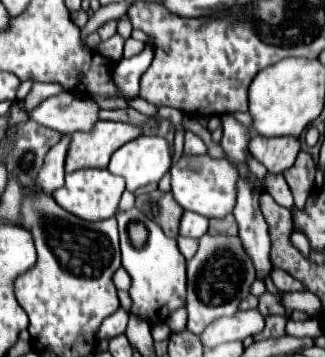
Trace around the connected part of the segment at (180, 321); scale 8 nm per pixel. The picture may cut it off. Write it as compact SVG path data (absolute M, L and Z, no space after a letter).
M178 308L178 310L170 312L166 324L170 326L172 332L182 332L186 328L186 308Z

